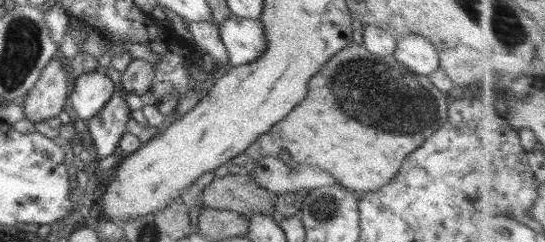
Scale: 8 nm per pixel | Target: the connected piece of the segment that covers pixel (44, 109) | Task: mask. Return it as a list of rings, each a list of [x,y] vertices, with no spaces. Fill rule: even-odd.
[[[54,57],[41,72],[42,77],[19,102],[25,111],[25,119],[32,122],[57,118],[67,101],[64,65]]]

